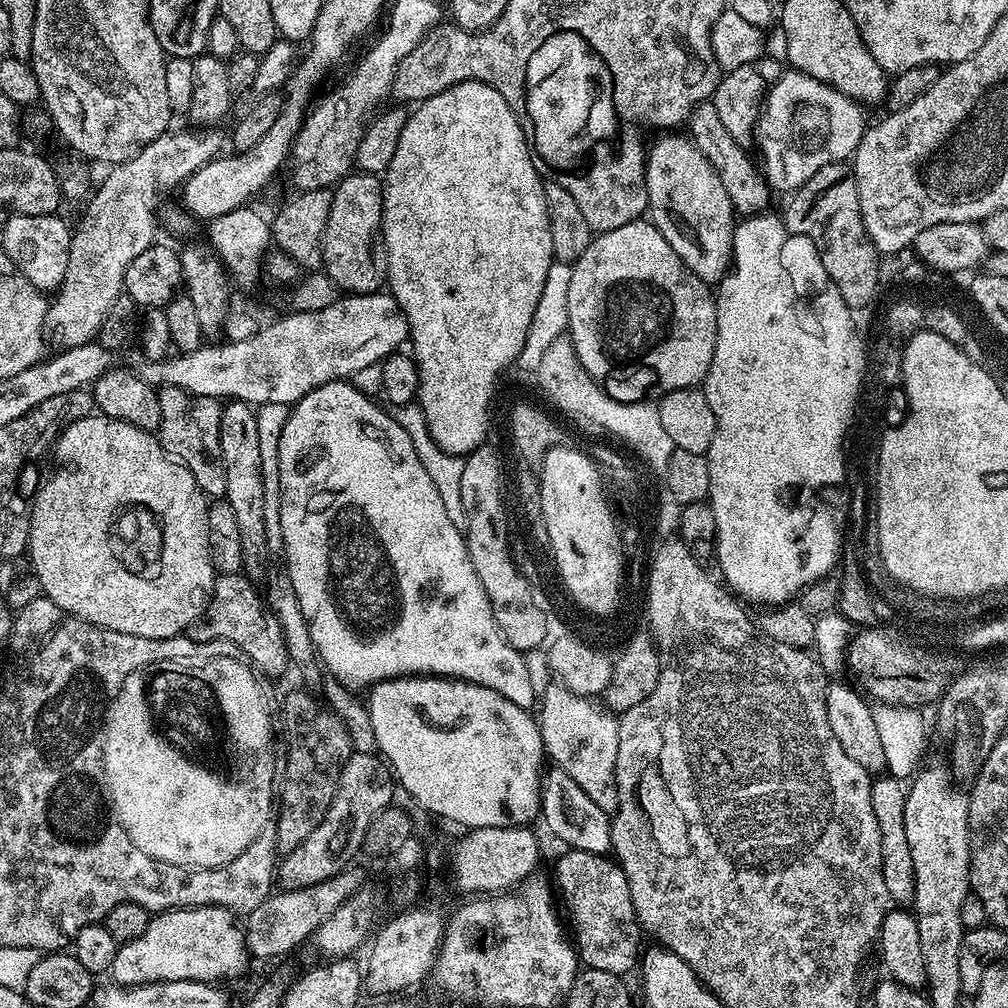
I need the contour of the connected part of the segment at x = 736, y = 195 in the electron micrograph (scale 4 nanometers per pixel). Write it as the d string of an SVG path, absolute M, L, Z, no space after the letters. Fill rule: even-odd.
M711 99L703 100L688 115L686 132L693 146L702 150L702 158L706 158L706 162L710 162L710 166L714 166L718 178L722 178L722 186L726 186L726 194L730 194L733 209L744 218L763 213L767 209L764 207L767 206L768 195L770 195L767 181L757 170L753 159L751 162L747 154L744 153L747 151L742 145L734 138L730 138L730 133L727 132L726 126L721 122L718 110L714 110Z

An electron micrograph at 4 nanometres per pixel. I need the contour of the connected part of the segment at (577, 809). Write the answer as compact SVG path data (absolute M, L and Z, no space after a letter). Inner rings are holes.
M555 766L549 767L543 773L540 781L540 816L544 824L561 840L562 843L568 844L569 849L577 848L583 852L593 852L599 856L612 852L612 826L610 823L609 813L603 812L566 774L566 770Z

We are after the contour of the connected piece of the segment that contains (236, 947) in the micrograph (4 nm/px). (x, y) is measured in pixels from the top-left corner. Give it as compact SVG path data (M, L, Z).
M218 906L197 908L172 908L168 912L157 912L149 919L146 930L128 944L119 945L110 969L110 976L118 984L149 984L159 980L206 980L224 982L231 976L240 976L250 963L242 920L237 913Z

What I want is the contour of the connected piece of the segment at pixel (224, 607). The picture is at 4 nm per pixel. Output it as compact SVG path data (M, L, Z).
M219 574L212 587L212 598L206 609L206 621L212 627L213 637L234 642L244 651L247 663L261 677L280 676L290 668L286 638L282 626L272 609L266 603L265 597L244 577L244 574Z

